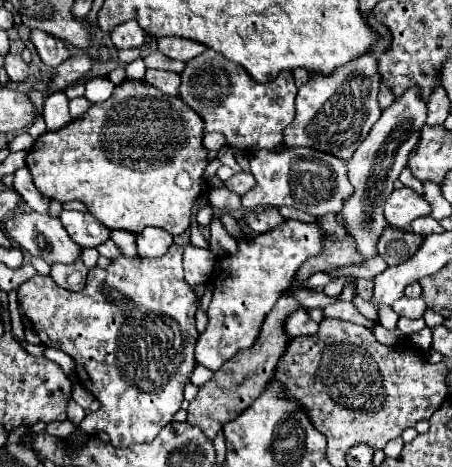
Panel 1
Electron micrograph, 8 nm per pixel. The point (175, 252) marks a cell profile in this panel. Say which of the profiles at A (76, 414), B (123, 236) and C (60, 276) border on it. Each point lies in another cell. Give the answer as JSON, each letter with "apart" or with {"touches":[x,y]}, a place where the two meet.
{"A":{"touches":[82,418]},"B":{"touches":[129,257]},"C":{"touches":[69,289]}}

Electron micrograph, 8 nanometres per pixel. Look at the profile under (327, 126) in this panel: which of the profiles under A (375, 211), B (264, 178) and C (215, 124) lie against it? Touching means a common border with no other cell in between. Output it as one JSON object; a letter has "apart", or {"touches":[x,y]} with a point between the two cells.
{"A":{"touches":[365,135]},"B":{"touches":[316,149]},"C":{"touches":[293,117]}}

